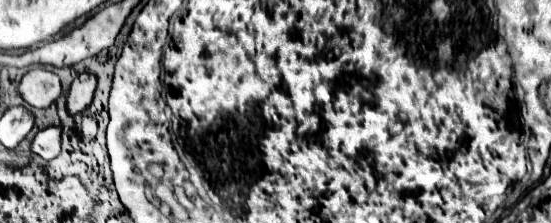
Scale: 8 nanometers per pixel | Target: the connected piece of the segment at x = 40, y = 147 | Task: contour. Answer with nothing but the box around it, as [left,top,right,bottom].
[31,126,63,160]

